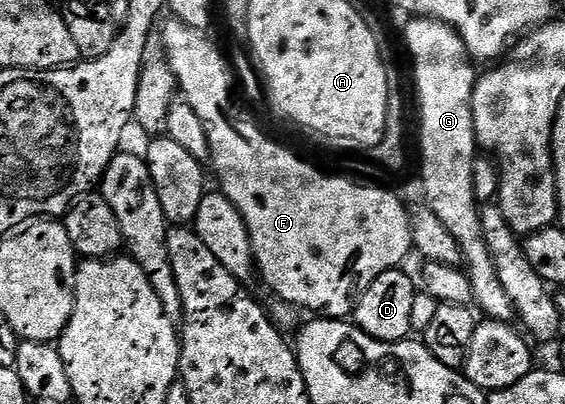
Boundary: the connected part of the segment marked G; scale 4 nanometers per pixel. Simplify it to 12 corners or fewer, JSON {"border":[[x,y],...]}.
{"border":[[410,19],[424,203],[473,304],[514,319],[471,186],[479,75],[450,24]]}

